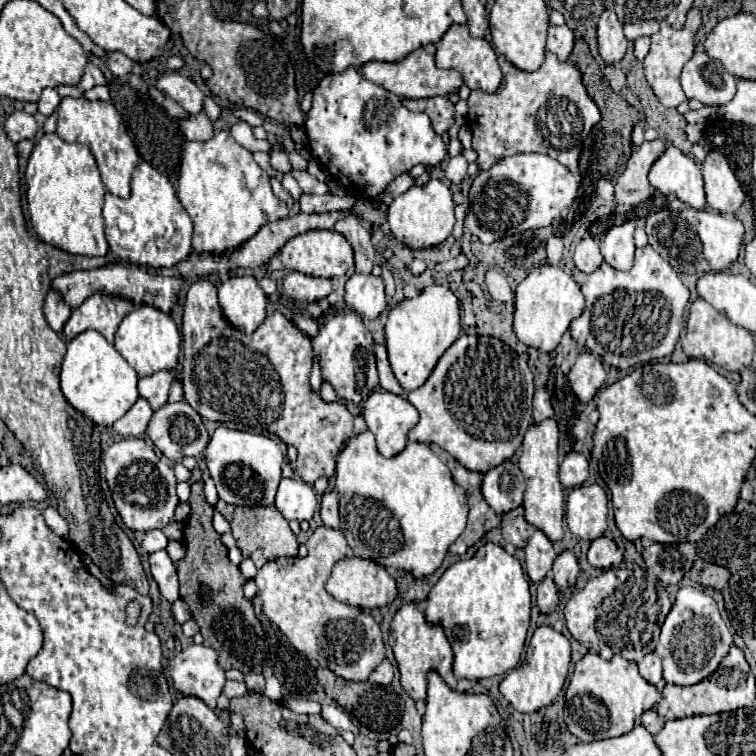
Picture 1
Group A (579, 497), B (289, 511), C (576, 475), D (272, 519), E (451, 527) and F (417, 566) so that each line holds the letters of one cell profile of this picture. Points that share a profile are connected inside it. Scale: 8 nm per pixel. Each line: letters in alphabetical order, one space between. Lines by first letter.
A
B
C
D
E F

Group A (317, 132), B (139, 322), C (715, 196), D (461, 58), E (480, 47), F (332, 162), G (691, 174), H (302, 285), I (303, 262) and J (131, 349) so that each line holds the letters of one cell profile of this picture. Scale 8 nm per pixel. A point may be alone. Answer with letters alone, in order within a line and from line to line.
A F
B J
C
D E
G
H
I

